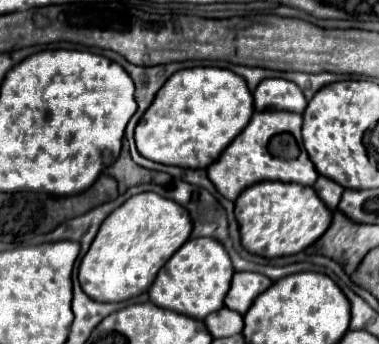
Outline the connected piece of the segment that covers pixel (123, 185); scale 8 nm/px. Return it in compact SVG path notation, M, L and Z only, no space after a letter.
M123 151L119 155L119 159L113 165L109 165L103 173L111 175L113 179L117 179L121 193L127 191L133 185L139 185L139 183L147 183L149 181L149 171L143 169L143 167L139 167L137 163L133 163L133 159L129 157L127 151Z

